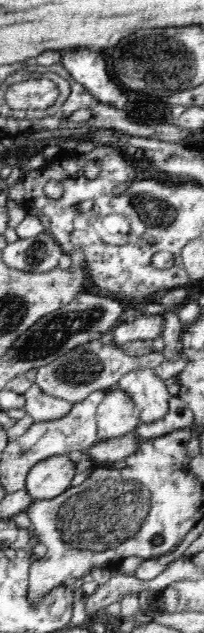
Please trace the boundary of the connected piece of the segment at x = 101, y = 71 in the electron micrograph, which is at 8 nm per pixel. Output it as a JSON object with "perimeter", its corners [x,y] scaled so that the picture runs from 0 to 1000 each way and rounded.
{"perimeter":[[[377,76],[299,90],[353,126],[387,130],[475,160],[598,172],[623,161],[603,142],[544,125],[525,95],[495,82]]]}

